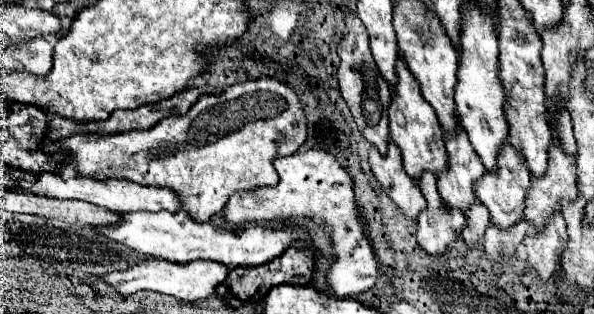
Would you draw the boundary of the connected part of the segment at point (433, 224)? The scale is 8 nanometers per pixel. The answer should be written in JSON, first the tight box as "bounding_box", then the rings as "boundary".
{"bounding_box":[416,174,466,254],"boundary":[[[422,174],[422,178],[418,180],[428,206],[418,216],[416,238],[428,254],[446,252],[466,224],[464,214],[458,214],[458,210],[450,210],[450,206],[446,206],[442,198],[438,198],[436,182],[436,174]]]}

